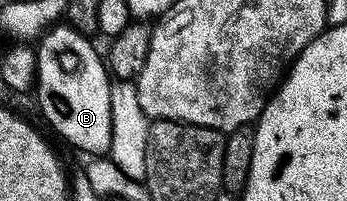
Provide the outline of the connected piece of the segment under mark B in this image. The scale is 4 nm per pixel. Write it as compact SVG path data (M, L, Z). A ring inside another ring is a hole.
M61 22L40 37L36 45L37 80L35 95L41 107L41 116L70 144L84 154L105 154L111 146L111 73L106 61L93 49L84 32L77 32L68 23Z

